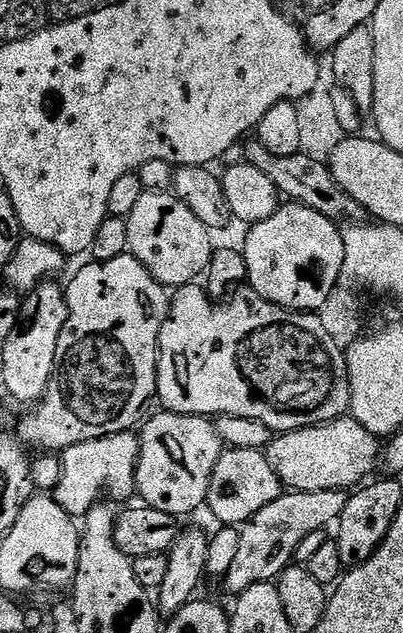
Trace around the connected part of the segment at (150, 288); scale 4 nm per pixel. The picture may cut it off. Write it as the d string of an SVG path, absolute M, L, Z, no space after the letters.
M128 251L123 255L119 255L119 259L90 260L88 264L83 266L70 279L69 285L64 286L65 302L67 303L67 323L63 323L63 331L59 335L59 347L57 348L57 360L61 364L58 364L57 368L54 369L53 378L49 381L49 386L45 394L41 396L41 400L30 408L33 410L17 425L18 439L23 444L37 449L33 451L64 451L67 447L75 447L75 443L87 443L91 439L130 432L142 420L141 412L144 411L145 404L151 399L154 400L157 391L157 340L161 334L163 323L169 318L169 303L171 300L166 286L159 284L149 274L147 267L143 267L143 263L139 263L139 259L135 259L132 253Z

